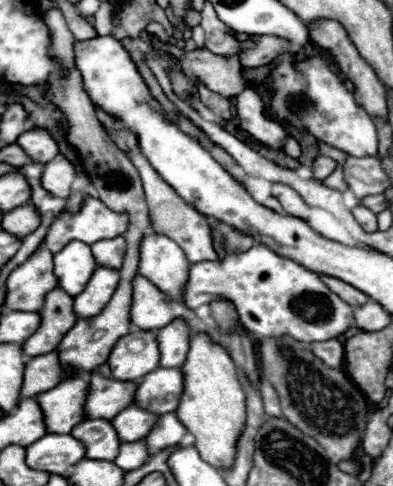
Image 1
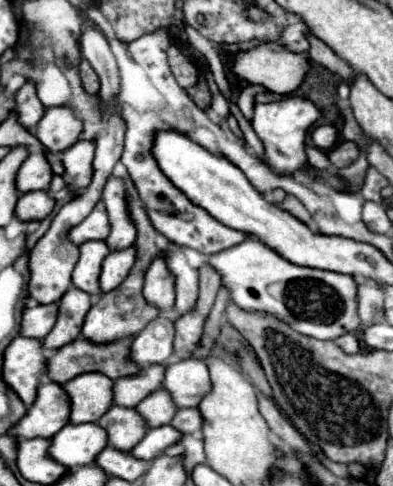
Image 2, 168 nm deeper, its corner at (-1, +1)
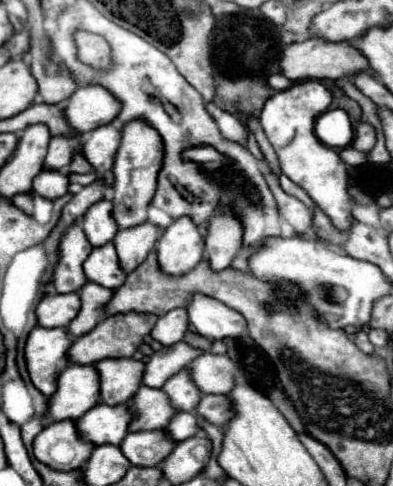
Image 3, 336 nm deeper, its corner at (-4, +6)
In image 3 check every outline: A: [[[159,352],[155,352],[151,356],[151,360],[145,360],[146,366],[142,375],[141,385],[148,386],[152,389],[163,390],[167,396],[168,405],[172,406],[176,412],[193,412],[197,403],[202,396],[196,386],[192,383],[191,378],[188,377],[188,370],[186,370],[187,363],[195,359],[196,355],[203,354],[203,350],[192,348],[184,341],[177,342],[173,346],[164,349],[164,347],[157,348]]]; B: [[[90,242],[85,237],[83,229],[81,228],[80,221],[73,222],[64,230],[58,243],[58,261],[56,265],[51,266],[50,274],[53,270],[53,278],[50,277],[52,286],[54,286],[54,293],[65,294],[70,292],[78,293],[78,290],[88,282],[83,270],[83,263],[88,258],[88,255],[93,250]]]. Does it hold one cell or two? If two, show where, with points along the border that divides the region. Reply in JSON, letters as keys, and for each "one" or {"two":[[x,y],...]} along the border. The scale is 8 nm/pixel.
{"A":{"two":[[185,369],[177,371],[159,388]]},"B":"one"}

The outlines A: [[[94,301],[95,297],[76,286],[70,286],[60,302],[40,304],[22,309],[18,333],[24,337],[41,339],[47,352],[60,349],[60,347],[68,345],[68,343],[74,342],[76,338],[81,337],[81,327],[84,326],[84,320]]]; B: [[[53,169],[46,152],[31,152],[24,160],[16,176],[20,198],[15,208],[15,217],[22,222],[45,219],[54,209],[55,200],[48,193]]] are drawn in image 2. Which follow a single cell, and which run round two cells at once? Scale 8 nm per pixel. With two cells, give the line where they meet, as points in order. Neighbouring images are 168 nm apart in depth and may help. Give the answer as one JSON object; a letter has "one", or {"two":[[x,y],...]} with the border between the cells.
{"A":{"two":[[59,302],[56,320],[42,340]]},"B":{"two":[[47,190],[40,188],[28,190],[20,194]]}}

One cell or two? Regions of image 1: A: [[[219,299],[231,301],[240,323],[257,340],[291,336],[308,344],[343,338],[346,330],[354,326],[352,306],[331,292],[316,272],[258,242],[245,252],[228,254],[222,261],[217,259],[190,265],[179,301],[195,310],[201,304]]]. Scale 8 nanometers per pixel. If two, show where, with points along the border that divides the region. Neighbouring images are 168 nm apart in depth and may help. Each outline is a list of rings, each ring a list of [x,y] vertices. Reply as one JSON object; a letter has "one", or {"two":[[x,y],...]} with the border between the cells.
{"A":"one"}

